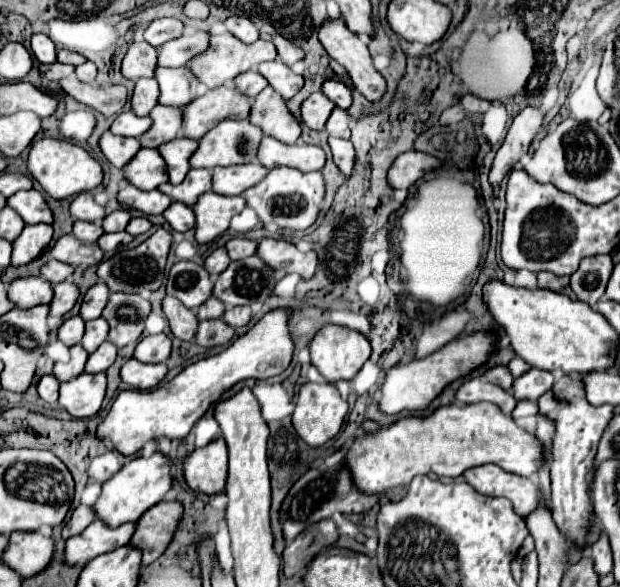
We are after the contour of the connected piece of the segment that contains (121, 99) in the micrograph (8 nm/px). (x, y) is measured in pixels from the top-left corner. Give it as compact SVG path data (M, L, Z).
M66 77L60 81L60 87L66 95L76 99L78 103L84 103L92 107L94 111L102 113L104 117L118 115L128 99L128 91L124 85L112 85L112 87L92 87L88 83L78 81L76 77Z

